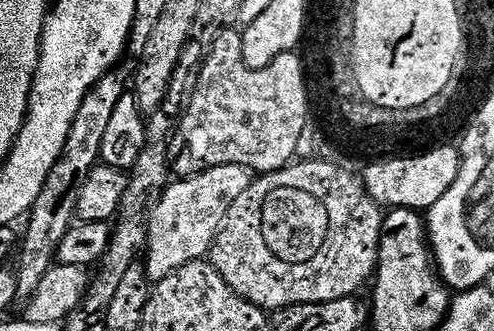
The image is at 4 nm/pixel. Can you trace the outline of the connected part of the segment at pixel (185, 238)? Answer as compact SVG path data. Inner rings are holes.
M239 165L209 167L206 171L199 172L198 175L181 177L170 182L162 194L162 199L155 205L155 211L150 215L148 246L143 252L143 266L145 274L149 276L150 280L163 280L171 273L178 271L183 265L204 260L213 250L217 233L225 224L225 218L235 201L235 197L239 197L239 193L246 191L250 182L251 172L249 168Z

